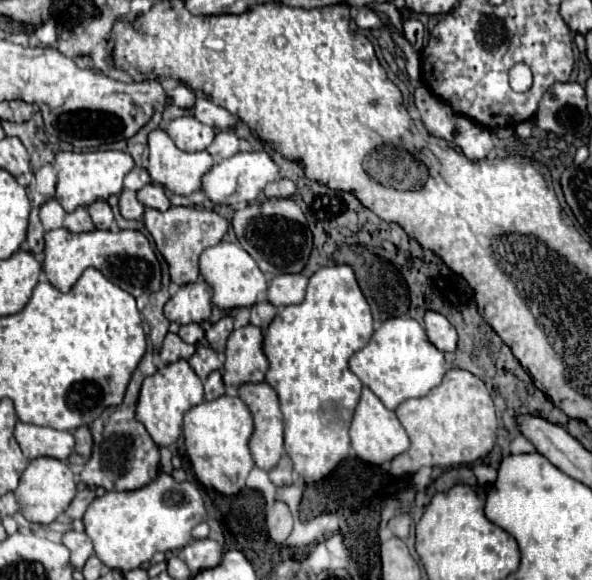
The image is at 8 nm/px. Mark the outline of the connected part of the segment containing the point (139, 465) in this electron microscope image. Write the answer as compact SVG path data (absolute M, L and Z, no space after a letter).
M147 351L143 361L139 363L137 371L133 373L125 399L117 407L109 407L101 413L99 419L91 425L93 433L93 455L87 461L83 473L79 475L81 483L89 487L105 487L107 491L129 491L139 489L147 483L151 483L159 473L159 447L151 439L151 435L145 431L145 425L135 419L135 405L141 389L141 381L147 375L153 375L157 367L153 365L153 353Z

